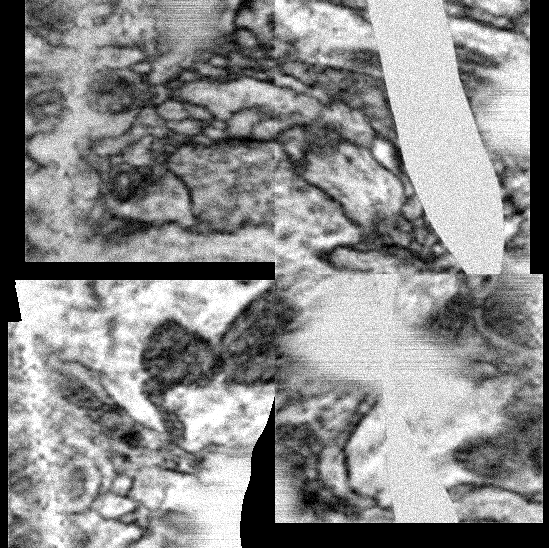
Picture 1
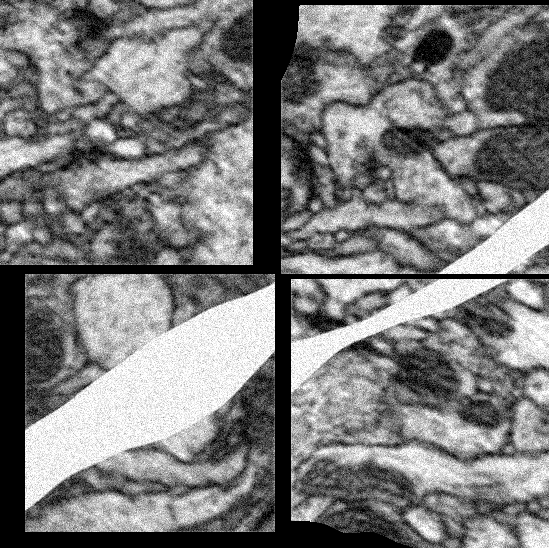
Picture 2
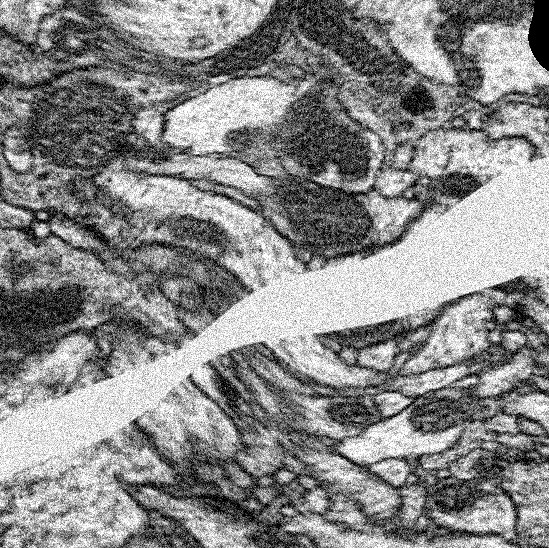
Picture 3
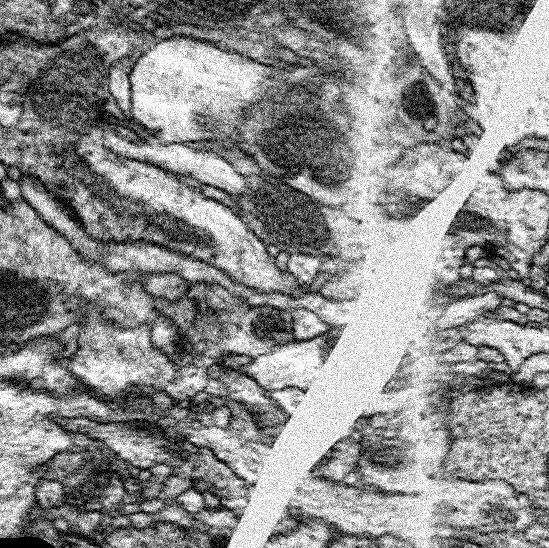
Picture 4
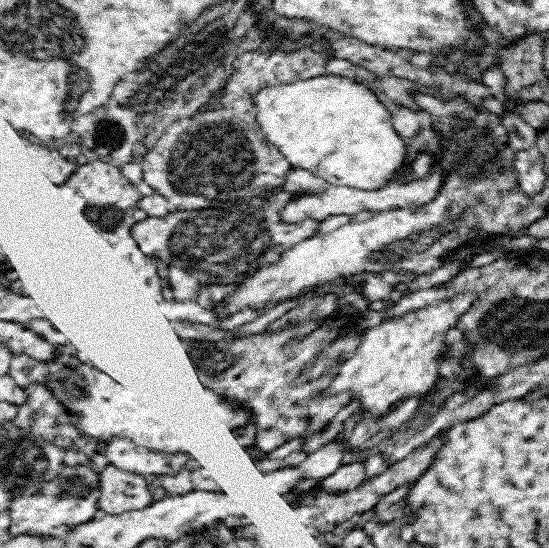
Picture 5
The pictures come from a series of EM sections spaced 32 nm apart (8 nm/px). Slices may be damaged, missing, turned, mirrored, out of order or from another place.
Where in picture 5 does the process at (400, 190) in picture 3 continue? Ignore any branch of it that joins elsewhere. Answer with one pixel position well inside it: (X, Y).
(155, 207)

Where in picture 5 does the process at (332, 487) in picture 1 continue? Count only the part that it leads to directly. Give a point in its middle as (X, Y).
(405, 123)

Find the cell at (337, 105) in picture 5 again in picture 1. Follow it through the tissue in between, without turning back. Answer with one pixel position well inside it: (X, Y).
(460, 430)

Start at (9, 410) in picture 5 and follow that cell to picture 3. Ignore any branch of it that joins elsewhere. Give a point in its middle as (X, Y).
(525, 442)

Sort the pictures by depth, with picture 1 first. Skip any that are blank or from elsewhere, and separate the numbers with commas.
1, 3, 4, 2, 5

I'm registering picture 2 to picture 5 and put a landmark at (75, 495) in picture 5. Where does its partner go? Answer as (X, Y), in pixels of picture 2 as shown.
(487, 422)

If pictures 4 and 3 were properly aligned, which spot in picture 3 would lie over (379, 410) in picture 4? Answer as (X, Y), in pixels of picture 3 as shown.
(424, 452)

